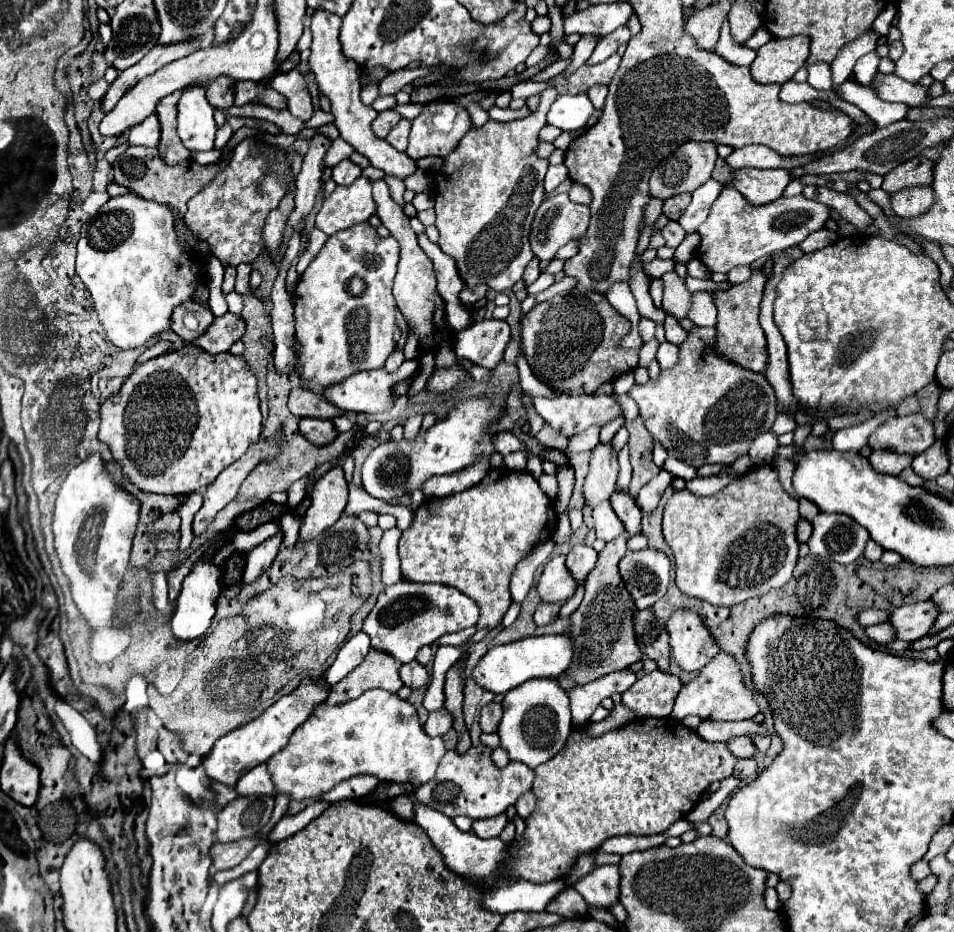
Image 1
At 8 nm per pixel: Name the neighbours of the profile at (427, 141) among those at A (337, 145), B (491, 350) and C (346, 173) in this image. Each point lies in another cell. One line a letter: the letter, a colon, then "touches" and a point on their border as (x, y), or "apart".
A: apart
B: apart
C: apart

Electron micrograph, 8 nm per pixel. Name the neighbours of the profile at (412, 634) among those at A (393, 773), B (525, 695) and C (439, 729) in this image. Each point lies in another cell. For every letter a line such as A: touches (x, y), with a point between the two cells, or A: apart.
A: apart
B: apart
C: apart

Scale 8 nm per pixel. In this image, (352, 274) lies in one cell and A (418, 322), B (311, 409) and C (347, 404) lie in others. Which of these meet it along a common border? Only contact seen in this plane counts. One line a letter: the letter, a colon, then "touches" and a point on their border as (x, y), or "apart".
A: touches (396, 270)
B: touches (312, 390)
C: touches (351, 375)

